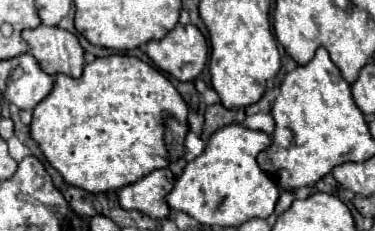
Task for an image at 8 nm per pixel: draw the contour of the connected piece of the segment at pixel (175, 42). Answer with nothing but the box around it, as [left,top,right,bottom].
[146,23,208,81]

